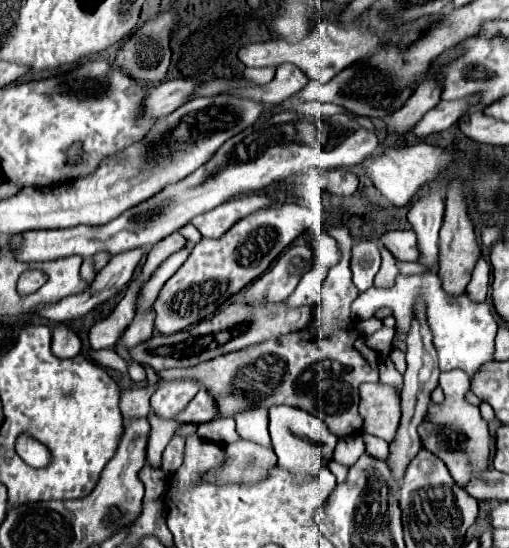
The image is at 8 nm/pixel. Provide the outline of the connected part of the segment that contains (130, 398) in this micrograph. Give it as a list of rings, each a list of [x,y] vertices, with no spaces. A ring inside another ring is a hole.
[[[135,386],[129,390],[121,390],[121,414],[125,416],[125,420],[135,420],[135,418],[143,418],[149,414],[149,398],[153,388],[145,388],[145,386]]]

